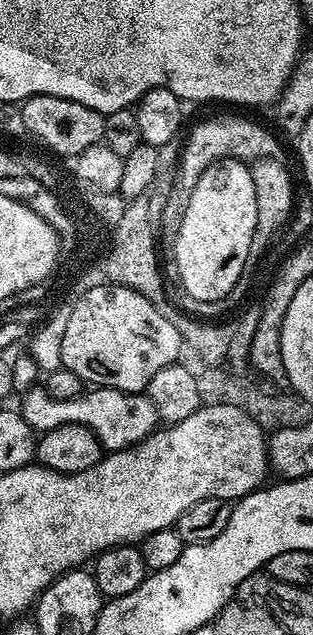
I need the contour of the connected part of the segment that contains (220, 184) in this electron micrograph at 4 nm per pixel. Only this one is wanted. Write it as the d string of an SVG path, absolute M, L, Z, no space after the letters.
M215 161L200 175L192 199L188 199L188 211L184 211L184 223L180 223L180 235L176 235L172 264L178 268L183 291L194 301L224 300L237 287L246 260L251 260L250 248L256 231L256 187L250 170L251 166L244 161Z

